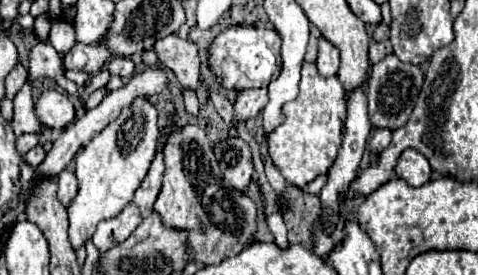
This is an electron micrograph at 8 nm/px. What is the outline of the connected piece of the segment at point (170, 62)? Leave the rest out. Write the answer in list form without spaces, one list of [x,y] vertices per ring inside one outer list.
[[[170,34],[154,44],[154,52],[158,54],[158,60],[176,74],[182,88],[198,90],[200,60],[192,42],[182,42],[182,38]]]

